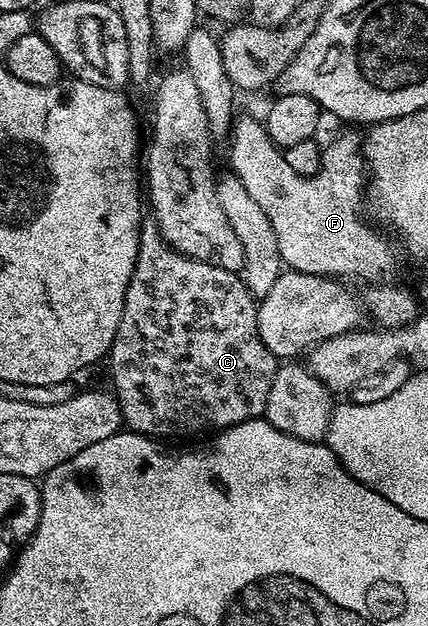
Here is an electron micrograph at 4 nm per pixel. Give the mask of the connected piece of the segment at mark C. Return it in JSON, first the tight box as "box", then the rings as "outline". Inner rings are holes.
{"box":[106,221,278,440],"outline":[[[141,221],[136,267],[126,288],[118,332],[106,355],[106,362],[112,365],[111,389],[120,405],[124,426],[134,434],[169,440],[188,438],[203,430],[219,432],[261,417],[270,384],[274,384],[278,359],[259,335],[257,303],[237,271],[187,258],[168,244],[155,221]]]}

